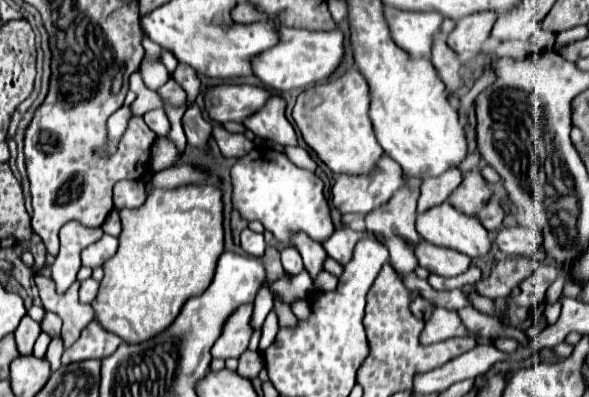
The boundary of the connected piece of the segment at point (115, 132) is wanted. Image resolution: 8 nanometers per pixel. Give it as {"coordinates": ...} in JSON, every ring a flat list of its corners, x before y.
{"coordinates":[[123,105,119,111,115,111,115,113,109,117,109,121,107,121,107,127,109,127,109,139,111,139,109,149,107,149,109,153,115,151,115,145,117,145,119,137,121,137,123,131,127,129,127,121,129,121,129,117,131,117,131,109,129,109,127,105]]}

